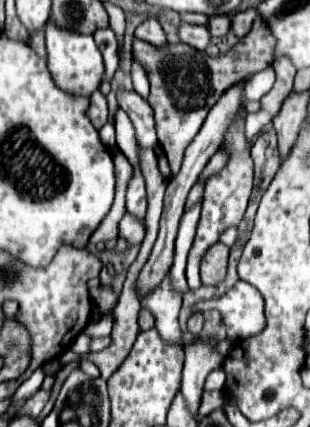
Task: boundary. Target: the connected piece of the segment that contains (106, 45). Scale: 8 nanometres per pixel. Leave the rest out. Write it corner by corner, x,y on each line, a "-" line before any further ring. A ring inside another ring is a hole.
107,26
105,30
97,30
95,34
95,42
103,54
103,60
105,60
105,78
111,80
115,70
117,70
117,64
119,64
119,58
117,58
117,36
113,34
111,26

